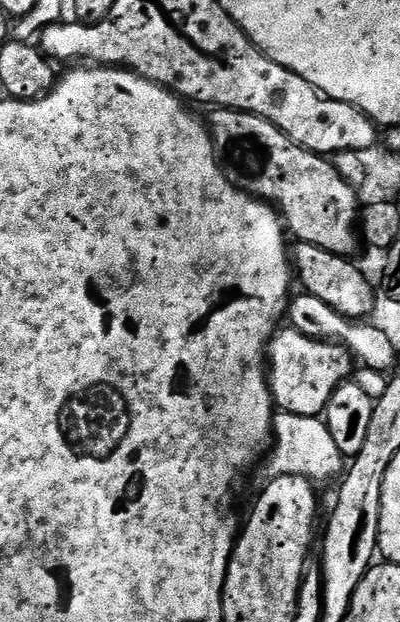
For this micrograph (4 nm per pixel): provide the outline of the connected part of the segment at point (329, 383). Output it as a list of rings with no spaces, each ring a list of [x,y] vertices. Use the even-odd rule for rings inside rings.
[[[294,327],[280,328],[269,350],[269,380],[276,406],[293,415],[320,416],[337,387],[350,378],[347,376],[351,373],[351,361],[353,354],[344,345],[315,341],[304,333],[298,333]]]

